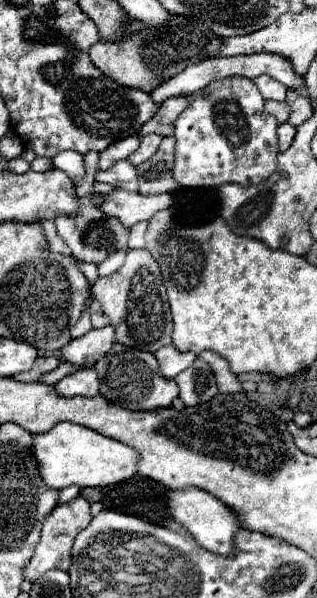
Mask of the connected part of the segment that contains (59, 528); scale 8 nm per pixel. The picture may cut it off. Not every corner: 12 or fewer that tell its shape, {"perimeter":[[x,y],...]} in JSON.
{"perimeter":[[84,497],[58,505],[26,569],[36,581],[52,569],[68,571],[74,537],[88,527]]}

